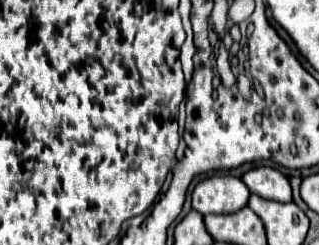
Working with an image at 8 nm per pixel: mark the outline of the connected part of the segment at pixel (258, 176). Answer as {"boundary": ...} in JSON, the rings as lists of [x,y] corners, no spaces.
{"boundary":[[[256,167],[248,173],[244,173],[242,181],[250,189],[250,193],[256,193],[264,199],[272,199],[272,201],[280,201],[280,203],[292,201],[292,189],[290,189],[288,179],[272,167]]]}

